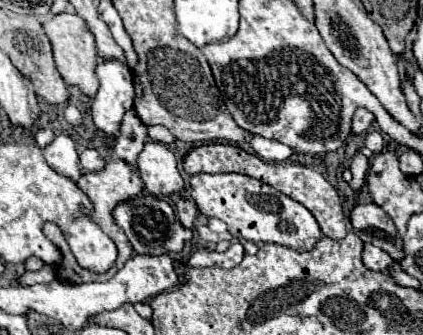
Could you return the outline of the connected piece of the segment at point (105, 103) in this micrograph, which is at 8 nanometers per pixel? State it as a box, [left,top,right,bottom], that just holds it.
[91,61,133,139]

